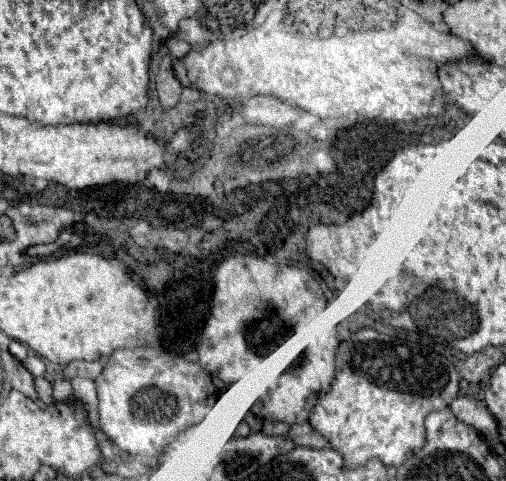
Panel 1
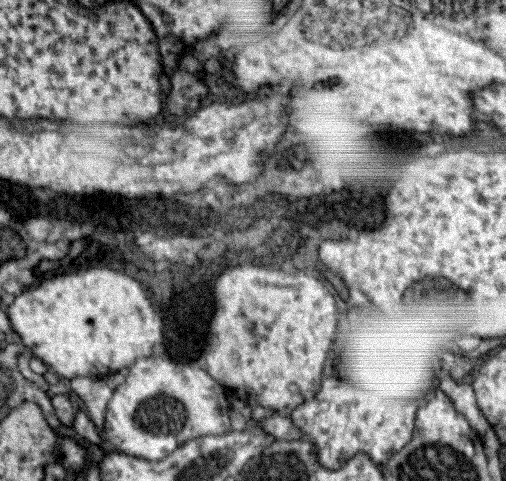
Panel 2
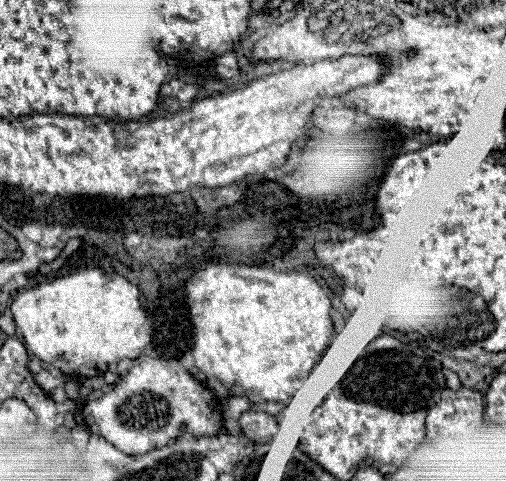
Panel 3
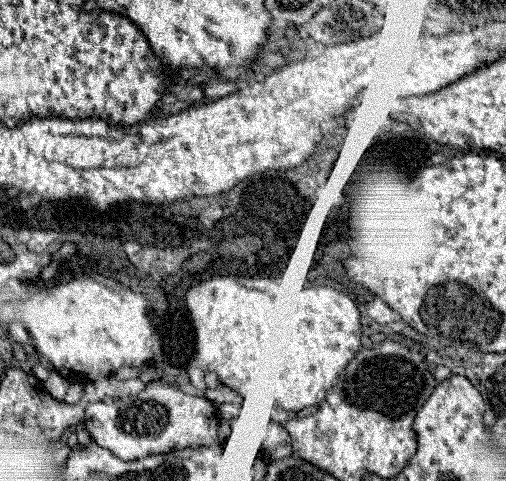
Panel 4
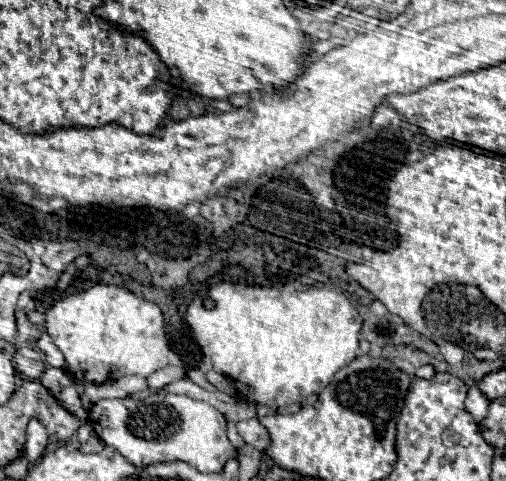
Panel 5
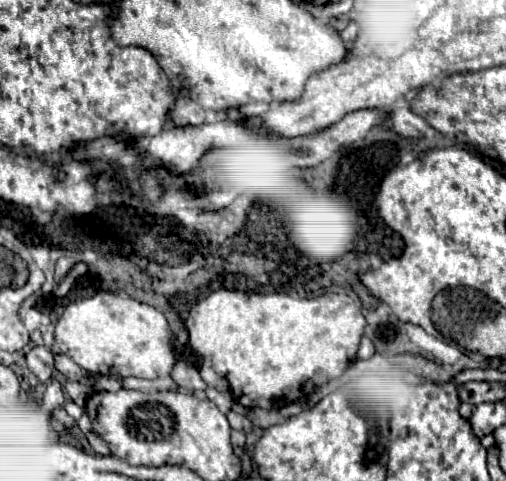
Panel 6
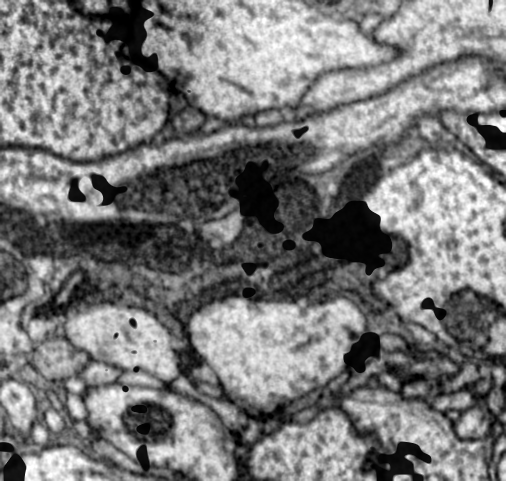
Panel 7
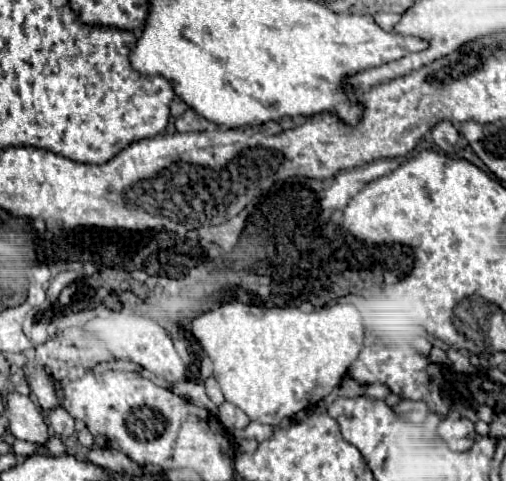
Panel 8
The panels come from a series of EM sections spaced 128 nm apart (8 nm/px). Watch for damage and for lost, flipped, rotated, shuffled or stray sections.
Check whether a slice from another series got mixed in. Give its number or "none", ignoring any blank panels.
none

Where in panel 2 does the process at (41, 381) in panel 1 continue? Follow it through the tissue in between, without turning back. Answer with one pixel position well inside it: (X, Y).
(62, 404)

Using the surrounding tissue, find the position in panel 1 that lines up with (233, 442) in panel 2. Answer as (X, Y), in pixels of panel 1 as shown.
(244, 452)

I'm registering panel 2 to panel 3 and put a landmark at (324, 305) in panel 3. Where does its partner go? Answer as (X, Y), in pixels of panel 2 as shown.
(336, 312)

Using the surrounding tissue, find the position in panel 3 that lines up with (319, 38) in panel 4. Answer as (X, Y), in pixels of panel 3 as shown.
(324, 38)

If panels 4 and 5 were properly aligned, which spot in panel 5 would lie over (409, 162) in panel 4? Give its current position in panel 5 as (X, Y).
(395, 158)

